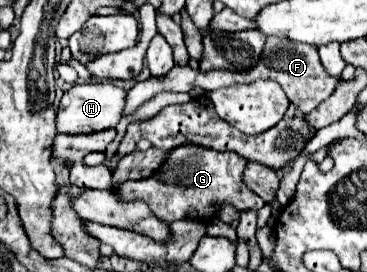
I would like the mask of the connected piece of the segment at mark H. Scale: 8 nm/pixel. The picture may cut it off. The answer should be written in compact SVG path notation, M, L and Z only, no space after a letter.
M90 82L76 84L64 92L56 116L56 128L64 134L90 134L108 128L116 128L122 118L122 108L126 104L126 90L114 82Z

